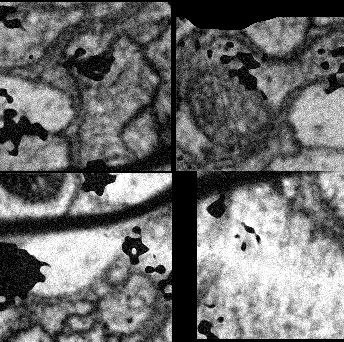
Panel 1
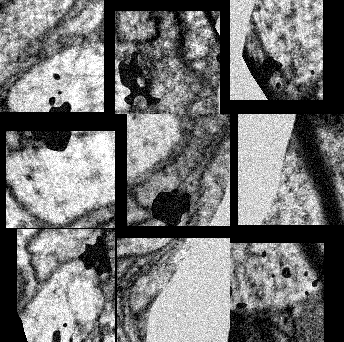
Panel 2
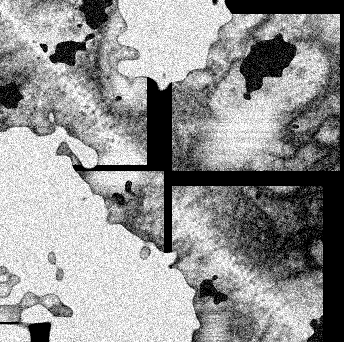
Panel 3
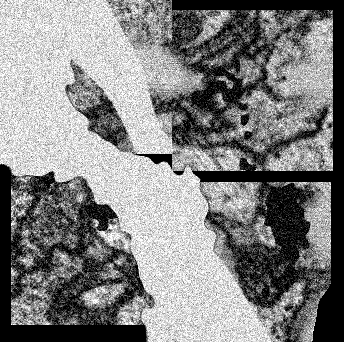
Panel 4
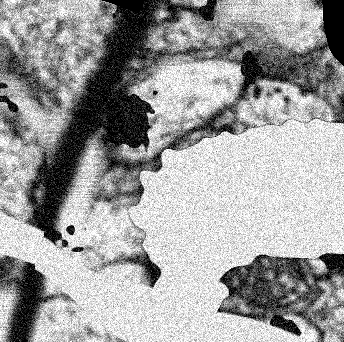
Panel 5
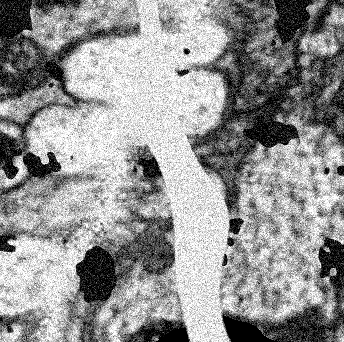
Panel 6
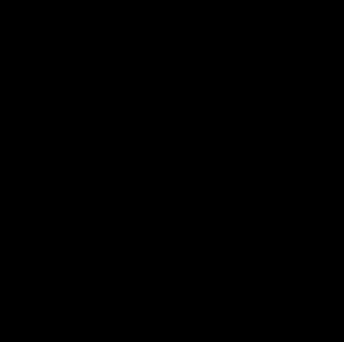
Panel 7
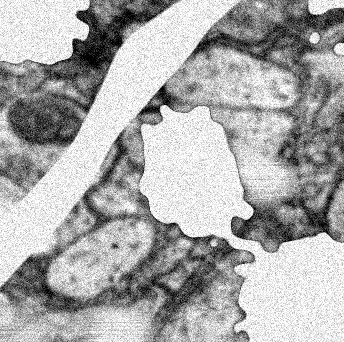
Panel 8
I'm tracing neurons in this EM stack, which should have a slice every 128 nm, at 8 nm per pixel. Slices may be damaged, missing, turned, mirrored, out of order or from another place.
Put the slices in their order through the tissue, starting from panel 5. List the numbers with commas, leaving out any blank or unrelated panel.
5, 3, 8, 1, 6, 4, 2

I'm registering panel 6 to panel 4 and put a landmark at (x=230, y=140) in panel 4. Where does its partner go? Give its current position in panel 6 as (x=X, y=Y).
(x=55, y=189)

